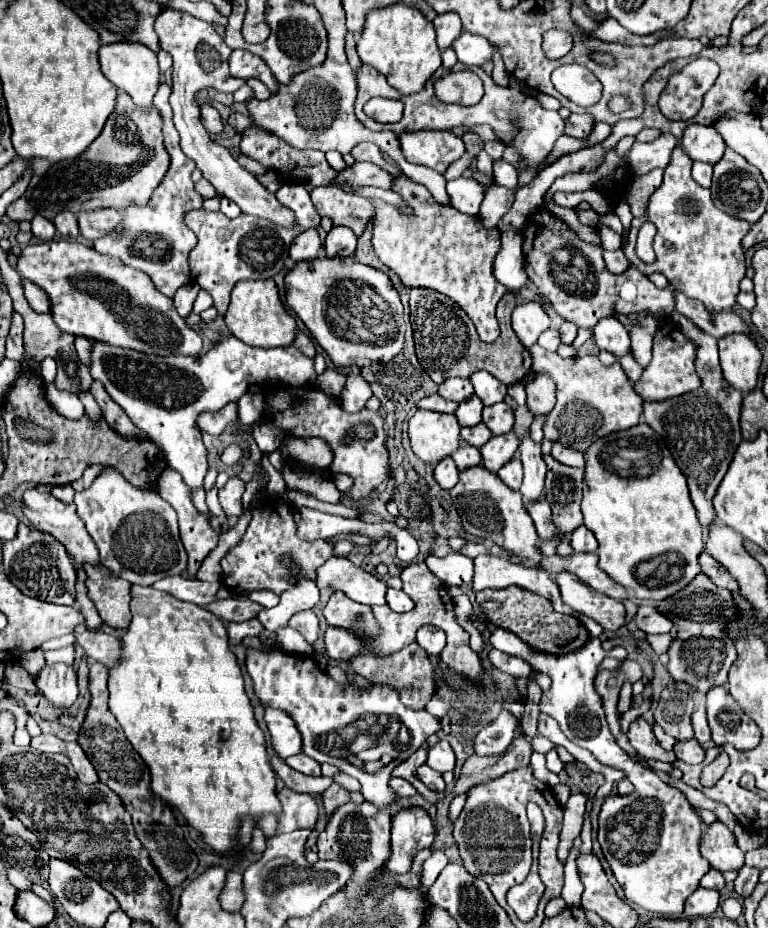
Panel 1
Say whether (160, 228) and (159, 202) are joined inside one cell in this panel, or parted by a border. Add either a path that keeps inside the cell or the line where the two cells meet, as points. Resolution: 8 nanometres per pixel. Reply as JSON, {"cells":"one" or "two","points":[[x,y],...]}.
{"cells":"one","points":[[163,215]]}

